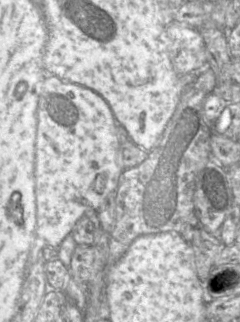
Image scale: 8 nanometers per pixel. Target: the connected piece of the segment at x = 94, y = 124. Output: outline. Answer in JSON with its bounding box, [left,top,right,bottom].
[34,74,124,248]

